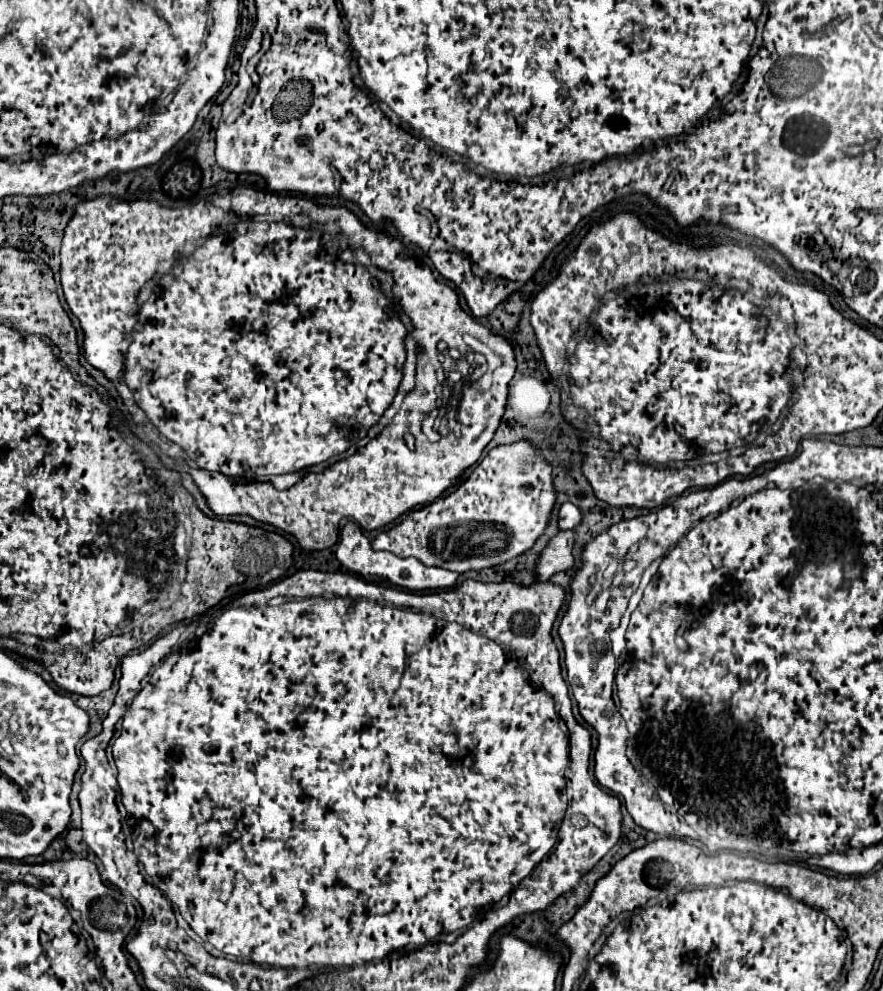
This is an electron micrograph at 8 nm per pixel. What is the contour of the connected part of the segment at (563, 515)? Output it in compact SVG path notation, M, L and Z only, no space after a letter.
M561 504L559 508L559 530L571 530L581 522L581 514L577 506Z

